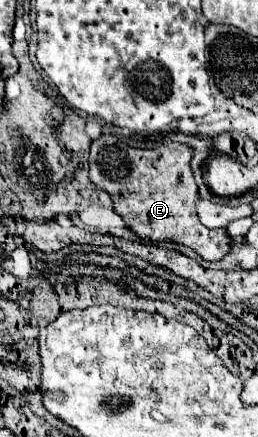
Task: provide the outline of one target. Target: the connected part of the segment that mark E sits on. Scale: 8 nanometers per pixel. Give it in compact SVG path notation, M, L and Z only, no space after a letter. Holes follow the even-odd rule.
M102 135L92 141L90 179L110 193L114 211L140 239L172 241L192 247L206 261L218 261L228 255L232 239L226 227L208 229L198 219L196 203L200 195L190 169L192 157L192 147L184 143L166 143L162 149L136 149L114 135ZM152 153L156 153L156 165L152 165Z

